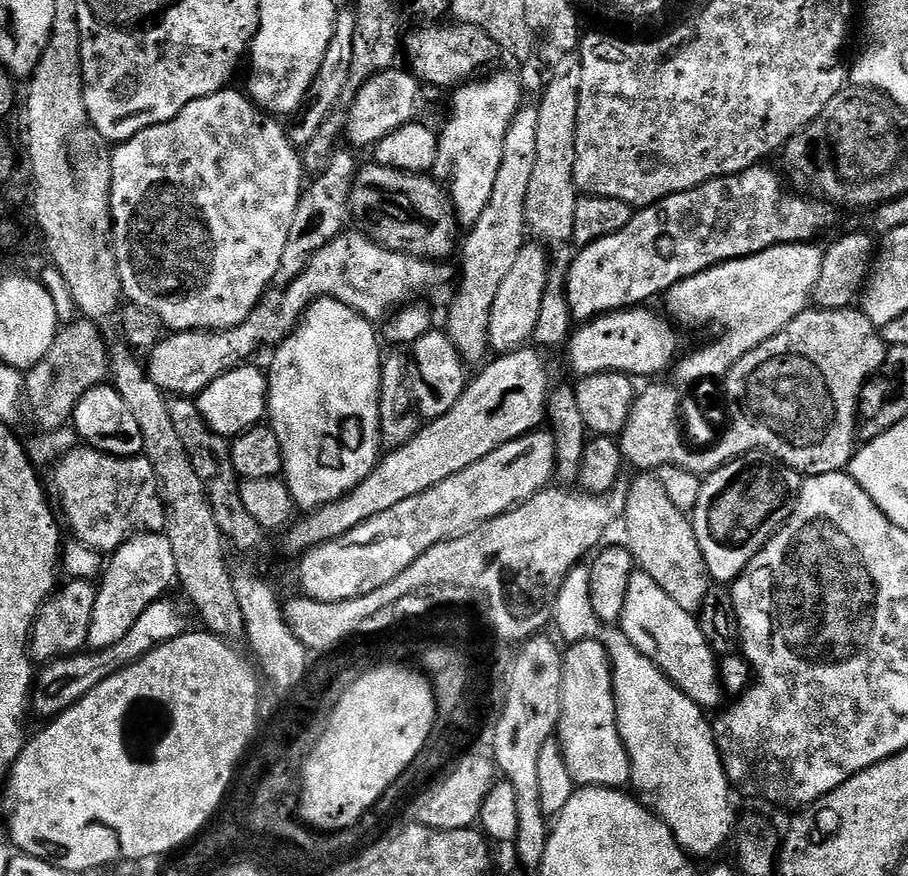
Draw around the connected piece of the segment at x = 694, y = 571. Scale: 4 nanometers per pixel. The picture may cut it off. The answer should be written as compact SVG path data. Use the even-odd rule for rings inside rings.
M655 474L637 475L636 481L628 484L626 508L622 517L624 540L635 567L650 574L682 610L696 614L710 587L710 577L702 550L698 550L698 538L692 529L689 517L670 502L664 487Z

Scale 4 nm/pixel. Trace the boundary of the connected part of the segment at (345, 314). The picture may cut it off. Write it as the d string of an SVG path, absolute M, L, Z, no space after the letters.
M321 296L304 311L296 327L289 332L285 340L275 345L272 356L272 365L266 368L268 378L268 410L267 419L270 422L270 429L275 434L280 447L280 458L282 461L282 479L288 486L288 492L292 495L293 505L300 510L311 510L320 508L324 504L334 502L342 498L354 486L358 486L366 477L376 469L376 462L382 452L382 445L378 439L379 435L379 409L380 409L380 365L382 363L382 351L380 352L381 341L378 339L378 332L374 329L373 321L366 320L358 315L348 306L332 300L328 296Z

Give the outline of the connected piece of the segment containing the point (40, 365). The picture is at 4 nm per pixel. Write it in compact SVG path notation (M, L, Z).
M76 318L76 321L68 324L65 323L56 333L54 338L53 345L50 346L50 349L46 352L44 358L42 358L41 362L38 362L33 366L33 368L29 369L25 373L24 379L24 387L22 389L22 410L28 413L28 416L31 422L37 427L39 431L59 431L63 429L67 424L72 420L73 410L76 409L78 402L81 400L82 397L86 395L91 389L99 387L108 377L110 374L110 352L109 349L106 350L106 344L104 342L104 338L101 332L98 330L99 325L92 320L86 320L83 318Z

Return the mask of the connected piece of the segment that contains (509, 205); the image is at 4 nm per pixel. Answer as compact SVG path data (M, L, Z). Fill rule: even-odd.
M535 106L521 107L506 130L490 200L486 202L480 217L467 229L469 232L464 244L462 240L462 251L459 253L460 285L456 288L456 297L448 308L448 317L445 318L443 327L452 345L468 364L478 361L481 363L485 359L484 354L489 349L487 328L490 310L498 293L498 286L526 243L524 203L530 170L534 170L534 142L537 134L538 110Z

